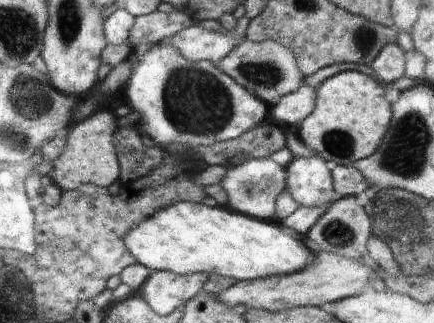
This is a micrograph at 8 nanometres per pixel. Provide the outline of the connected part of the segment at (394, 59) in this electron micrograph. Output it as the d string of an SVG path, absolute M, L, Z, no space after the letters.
M393 42L370 63L371 71L381 83L393 83L404 76L405 52L397 42Z

